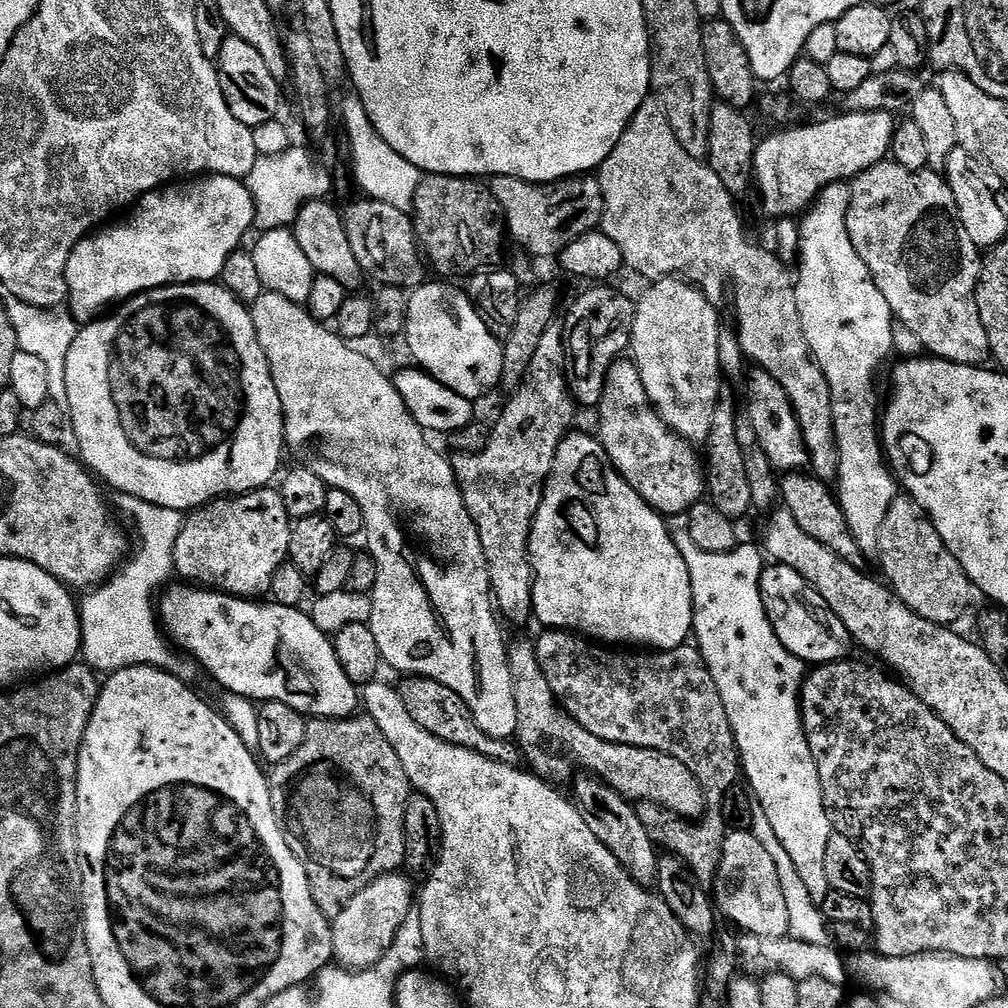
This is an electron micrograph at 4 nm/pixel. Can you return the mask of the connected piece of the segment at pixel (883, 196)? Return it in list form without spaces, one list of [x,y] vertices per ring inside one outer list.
[[[885,162],[875,164],[870,170],[863,172],[851,181],[850,187],[852,197],[846,214],[846,230],[850,234],[850,242],[854,242],[854,250],[858,250],[858,258],[862,258],[862,262],[866,262],[866,270],[870,270],[872,280],[878,286],[878,290],[882,290],[882,298],[886,298],[886,302],[890,302],[893,317],[899,323],[910,326],[910,330],[914,330],[914,334],[918,334],[918,338],[922,338],[925,349],[931,355],[955,364],[983,365],[990,356],[990,342],[986,338],[986,326],[982,326],[982,318],[978,314],[978,302],[976,301],[982,252],[981,249],[974,246],[974,242],[970,242],[970,234],[966,234],[966,226],[962,226],[962,222],[958,218],[958,206],[954,202],[954,194],[950,190],[947,179],[936,170],[915,172],[906,170],[906,166],[898,166],[895,162]]]

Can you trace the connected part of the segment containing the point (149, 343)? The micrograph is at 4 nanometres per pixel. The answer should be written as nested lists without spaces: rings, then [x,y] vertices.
[[[219,282],[168,284],[165,288],[139,292],[131,300],[123,301],[108,315],[85,323],[77,331],[70,346],[70,354],[66,354],[66,407],[72,418],[74,444],[80,447],[79,459],[105,485],[108,483],[110,487],[117,488],[117,493],[183,513],[202,508],[213,500],[231,498],[246,492],[254,492],[258,488],[269,487],[277,479],[281,471],[280,463],[284,460],[284,452],[286,453],[284,411],[278,398],[278,390],[274,386],[268,359],[254,330],[249,305],[241,302],[234,294],[230,294],[230,290],[226,290]]]

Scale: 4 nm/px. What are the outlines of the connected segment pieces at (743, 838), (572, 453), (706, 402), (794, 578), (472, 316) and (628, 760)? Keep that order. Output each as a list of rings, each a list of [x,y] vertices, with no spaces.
[[[729,831],[720,849],[720,866],[714,881],[714,902],[737,924],[744,934],[782,940],[788,936],[790,913],[786,910],[786,898],[782,895],[782,882],[778,882],[778,870],[774,858],[766,846],[758,842],[751,832]]]
[[[570,434],[560,443],[558,454],[554,458],[552,473],[548,475],[544,486],[544,497],[538,506],[538,514],[532,523],[532,533],[528,539],[528,557],[532,559],[532,611],[535,619],[544,623],[548,630],[563,630],[575,632],[596,642],[603,642],[608,646],[636,646],[645,644],[648,650],[663,650],[679,648],[684,640],[693,635],[692,619],[694,606],[692,605],[692,587],[690,586],[690,570],[686,570],[686,562],[678,550],[673,533],[666,523],[665,517],[654,511],[651,506],[628,485],[616,472],[611,458],[600,444],[595,435],[576,436]]]
[[[679,278],[657,280],[636,304],[636,317],[632,331],[631,359],[642,374],[646,394],[656,407],[656,413],[684,440],[700,446],[707,441],[714,422],[716,400],[720,396],[722,375],[719,366],[718,336],[722,320],[717,305],[710,303],[699,288]]]
[[[770,564],[760,576],[760,593],[763,594],[767,616],[786,650],[808,666],[832,664],[847,659],[854,649],[854,641],[841,626],[841,620],[830,613],[808,580],[802,578],[792,567]]]
[[[425,282],[420,285],[419,288],[411,289],[410,295],[408,297],[408,327],[406,329],[406,335],[410,342],[410,347],[414,352],[414,358],[416,359],[416,364],[419,365],[421,369],[427,372],[434,378],[438,378],[438,382],[442,382],[446,386],[450,386],[450,390],[454,390],[458,394],[462,394],[466,399],[473,402],[479,401],[479,396],[484,396],[492,387],[497,387],[500,384],[500,375],[502,374],[502,362],[504,361],[504,349],[502,347],[501,341],[498,337],[493,334],[488,329],[488,323],[484,321],[484,317],[480,314],[480,309],[476,307],[472,302],[471,296],[468,295],[467,291],[461,290],[460,292],[456,288],[451,288],[451,283],[440,282],[444,284],[431,284],[431,282]]]
[[[531,639],[516,640],[513,644],[511,641],[507,649],[514,702],[518,710],[515,739],[526,764],[528,760],[527,767],[535,775],[549,782],[571,781],[577,771],[576,763],[581,760],[591,775],[600,777],[614,790],[618,790],[618,794],[629,798],[660,798],[664,784],[672,784],[672,792],[676,797],[670,804],[674,811],[690,820],[703,817],[710,804],[709,797],[695,774],[682,762],[678,762],[678,758],[662,750],[605,742],[590,734],[560,705],[554,690],[550,690],[550,682],[546,682],[546,674],[542,674],[542,666],[538,662],[535,643]]]

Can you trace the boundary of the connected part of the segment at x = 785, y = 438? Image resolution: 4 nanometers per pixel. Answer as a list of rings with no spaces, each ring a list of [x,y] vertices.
[[[756,368],[748,377],[746,403],[758,441],[775,471],[780,474],[804,472],[810,464],[806,438],[802,436],[802,426],[799,425],[794,406],[790,398],[786,398],[786,390],[782,390],[778,378],[774,378],[766,370]]]

